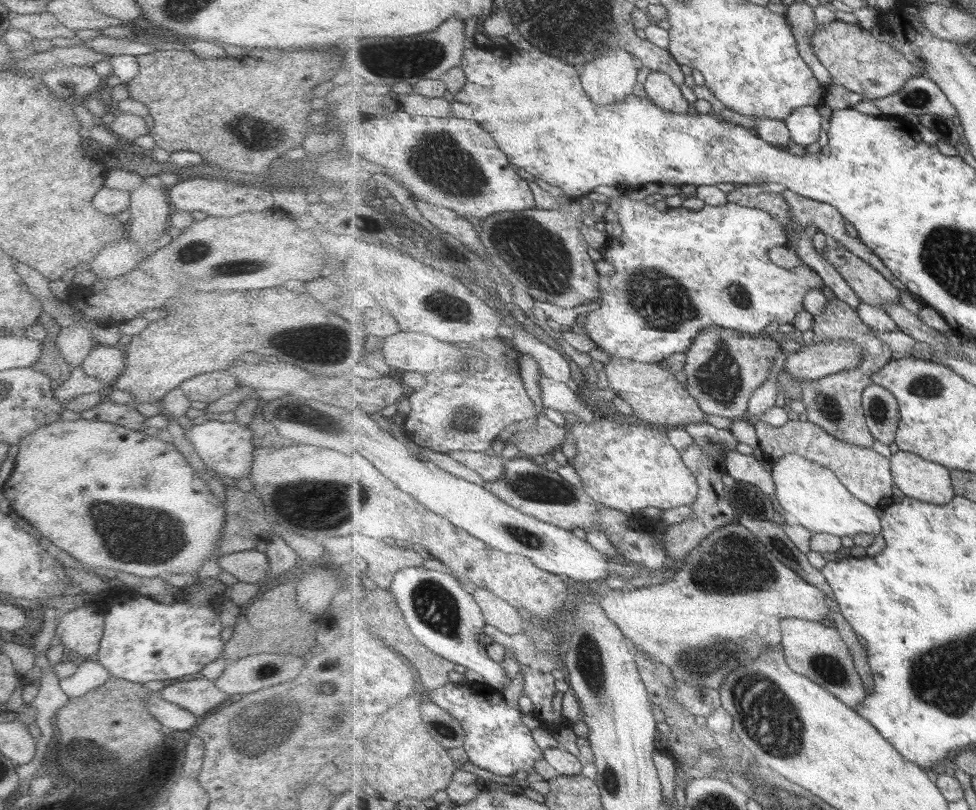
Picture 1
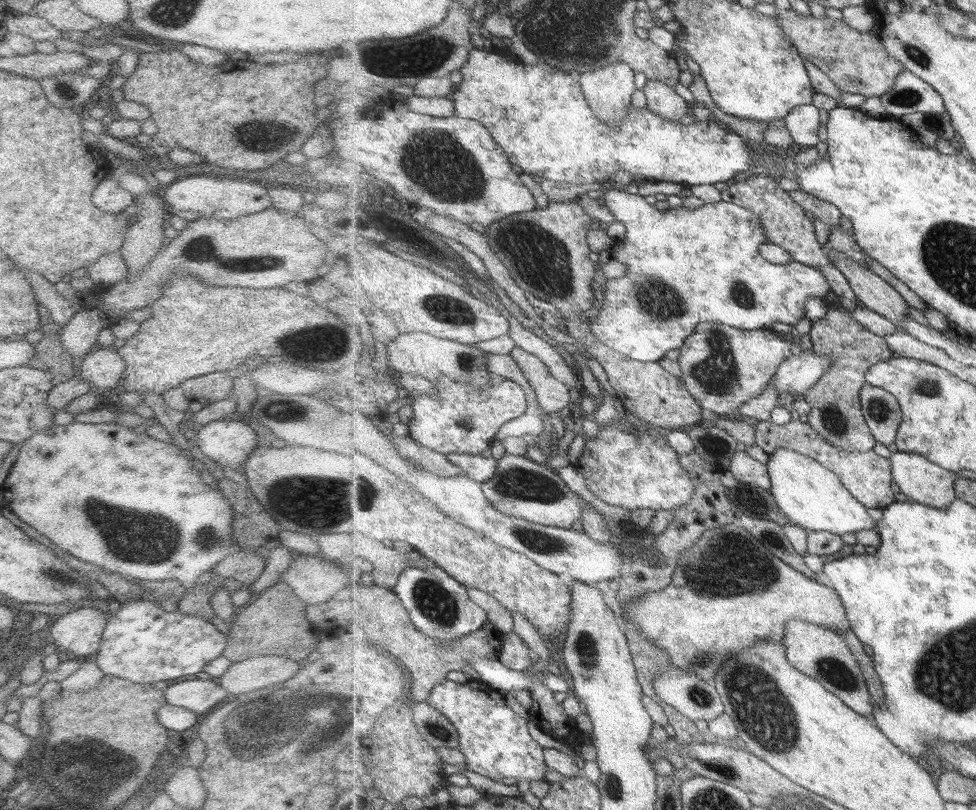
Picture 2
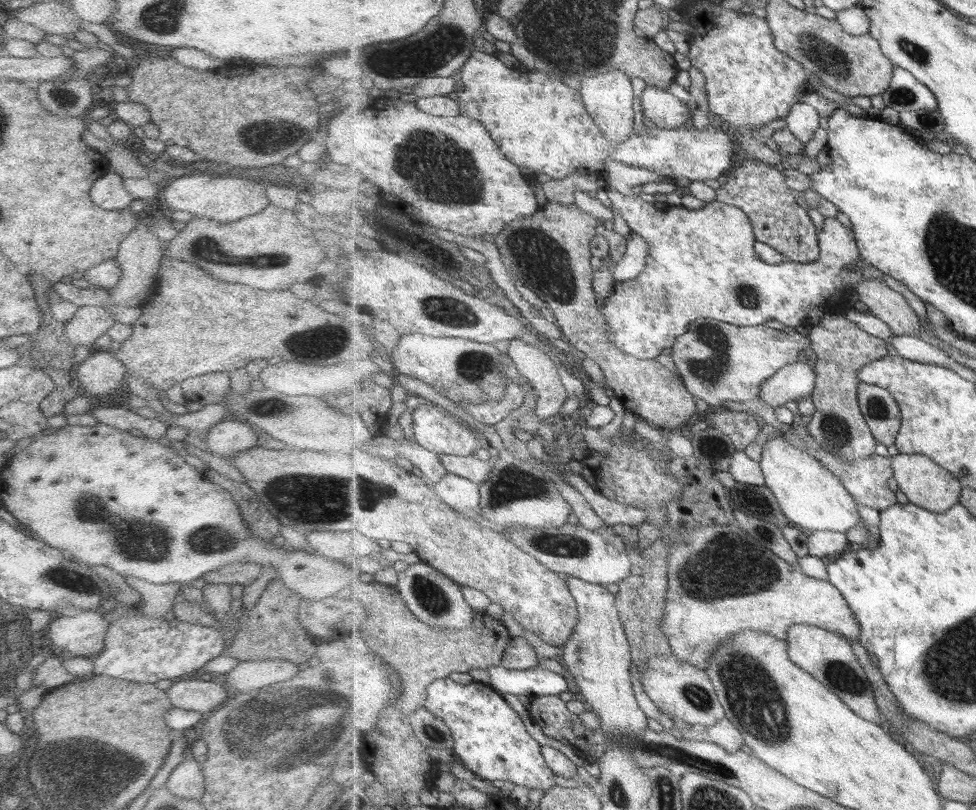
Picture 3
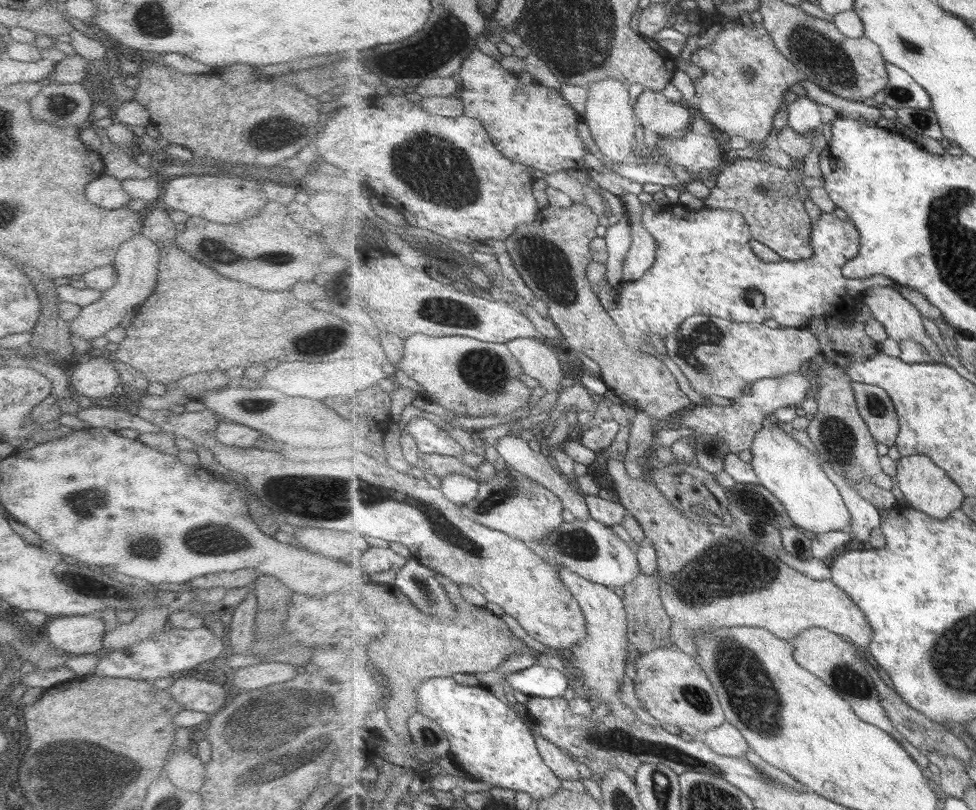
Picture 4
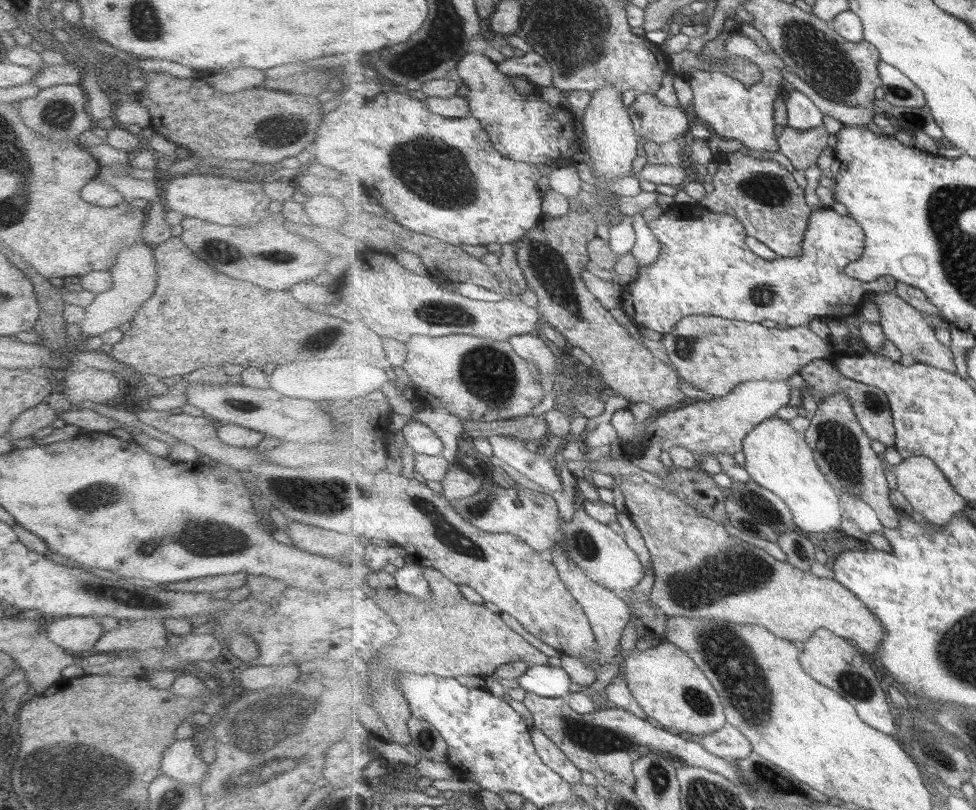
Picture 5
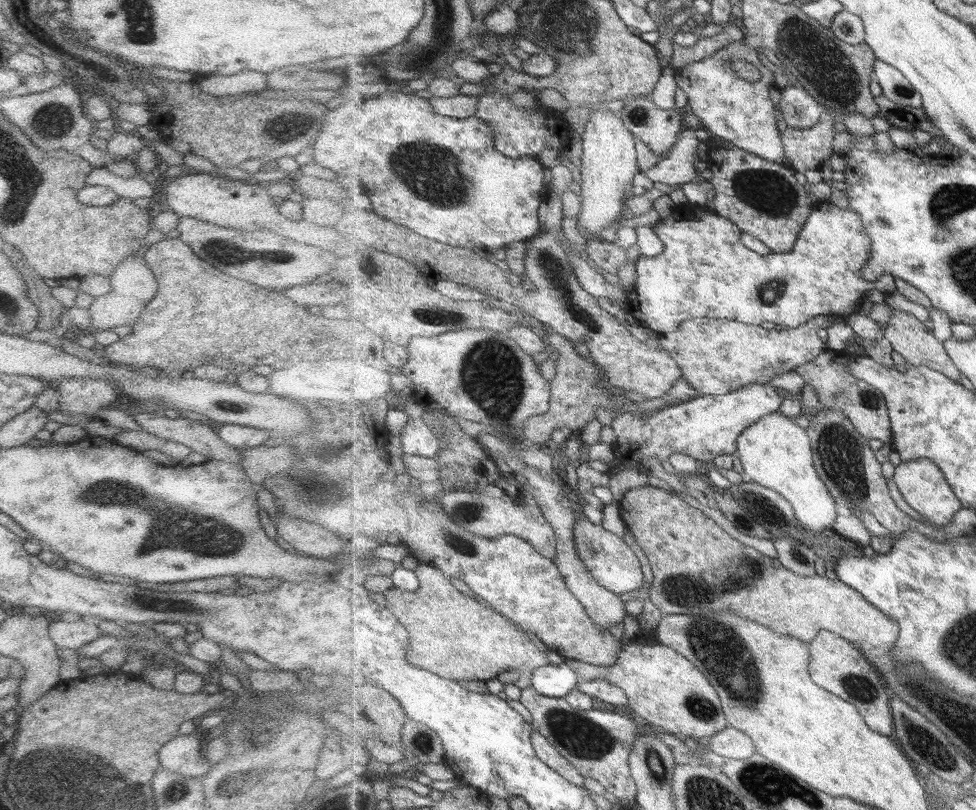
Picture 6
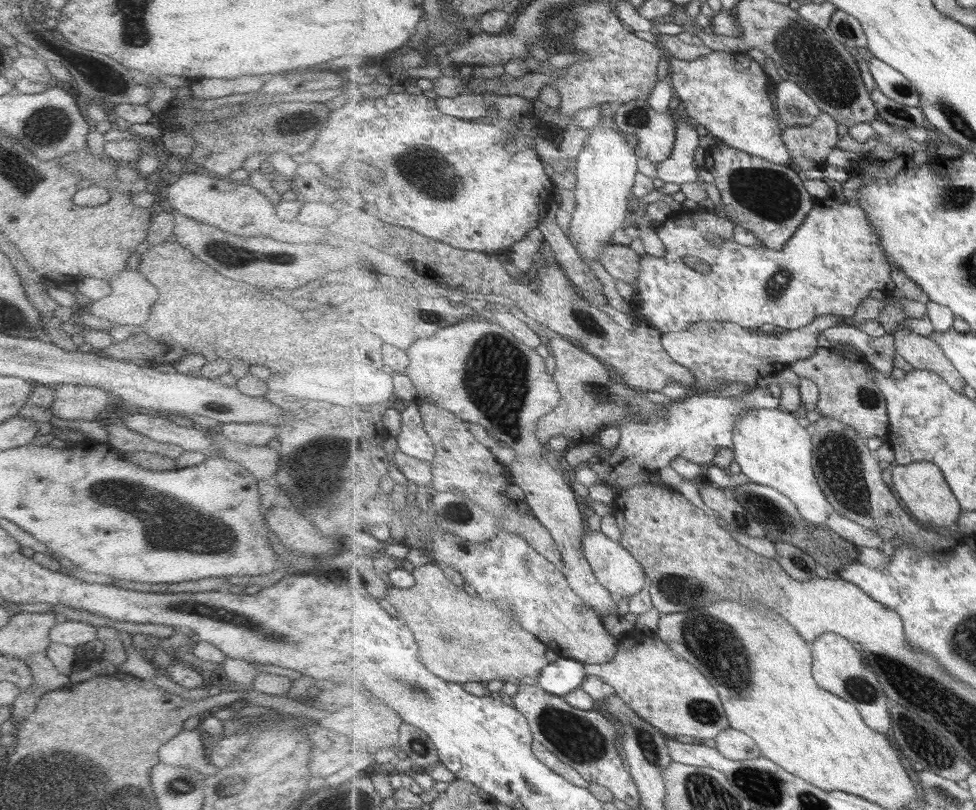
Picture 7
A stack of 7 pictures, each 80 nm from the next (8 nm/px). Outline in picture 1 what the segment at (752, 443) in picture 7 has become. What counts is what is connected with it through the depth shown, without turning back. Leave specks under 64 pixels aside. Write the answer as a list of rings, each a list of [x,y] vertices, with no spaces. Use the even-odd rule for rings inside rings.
[[[797,454],[783,456],[783,459],[776,460],[775,463],[768,465],[775,481],[775,498],[783,509],[785,523],[789,525],[805,526],[814,533],[834,534],[835,536],[855,536],[855,534],[879,534],[883,532],[879,512],[872,505],[865,504],[857,499],[840,482],[833,469],[825,468],[824,465],[816,464]]]

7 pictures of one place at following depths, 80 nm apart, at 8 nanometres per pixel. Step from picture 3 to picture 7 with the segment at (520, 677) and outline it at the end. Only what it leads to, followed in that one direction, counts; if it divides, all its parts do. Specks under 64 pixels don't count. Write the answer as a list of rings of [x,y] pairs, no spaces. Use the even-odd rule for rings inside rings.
[[[559,656],[556,661],[549,663],[549,666],[543,669],[538,684],[545,691],[563,697],[580,688],[586,681],[586,677],[584,663]]]

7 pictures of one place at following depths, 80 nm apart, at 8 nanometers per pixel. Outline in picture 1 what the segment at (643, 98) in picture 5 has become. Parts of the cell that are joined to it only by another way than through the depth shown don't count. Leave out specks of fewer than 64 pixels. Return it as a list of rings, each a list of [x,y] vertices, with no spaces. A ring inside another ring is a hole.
[[[652,72],[646,83],[646,96],[659,108],[664,108],[677,114],[687,114],[692,111],[692,104],[685,98],[679,85],[673,83],[673,78],[664,72]]]

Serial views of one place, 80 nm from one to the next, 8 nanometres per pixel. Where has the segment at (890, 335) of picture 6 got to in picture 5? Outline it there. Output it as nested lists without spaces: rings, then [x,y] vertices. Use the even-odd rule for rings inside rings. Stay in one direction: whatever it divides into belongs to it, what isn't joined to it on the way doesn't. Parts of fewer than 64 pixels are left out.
[[[896,291],[877,292],[875,295],[872,300],[881,309],[883,320],[880,324],[884,328],[884,333],[903,355],[912,356],[917,363],[933,365],[935,368],[945,369],[949,372],[957,372],[957,364],[955,364],[951,348],[937,340],[934,327],[931,326],[929,320],[923,318],[921,311],[909,304],[908,301],[903,300]]]

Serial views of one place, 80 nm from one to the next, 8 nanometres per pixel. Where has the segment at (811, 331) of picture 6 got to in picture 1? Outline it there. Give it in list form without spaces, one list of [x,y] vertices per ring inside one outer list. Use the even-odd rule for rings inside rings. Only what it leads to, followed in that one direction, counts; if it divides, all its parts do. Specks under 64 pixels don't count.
[[[717,325],[709,326],[707,330],[701,331],[701,336],[696,336],[692,340],[692,345],[686,355],[687,360],[685,360],[683,371],[686,374],[687,387],[695,400],[698,400],[700,407],[707,415],[735,420],[748,411],[748,404],[753,393],[763,386],[774,366],[782,363],[786,352],[781,348],[781,343],[775,335],[767,336],[764,332],[748,335]]]

